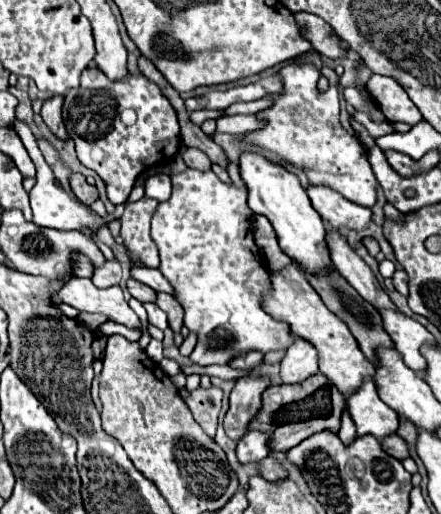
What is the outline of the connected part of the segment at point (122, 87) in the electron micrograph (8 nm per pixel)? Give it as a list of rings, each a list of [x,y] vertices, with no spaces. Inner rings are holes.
[[[89,67],[83,71],[81,75],[81,85],[79,89],[73,89],[65,95],[65,103],[63,103],[63,121],[67,127],[69,137],[75,141],[75,149],[77,149],[77,157],[79,161],[93,169],[107,185],[107,197],[111,203],[119,205],[125,203],[135,179],[147,171],[153,165],[161,165],[161,163],[169,163],[171,157],[177,155],[179,151],[179,123],[177,123],[177,115],[175,109],[171,107],[171,103],[167,101],[167,97],[163,97],[161,89],[153,83],[147,81],[143,75],[129,75],[125,81],[109,81],[103,71],[99,71],[97,67]],[[123,109],[135,109],[137,113],[137,123],[133,125],[125,125],[121,121],[121,111]]]

